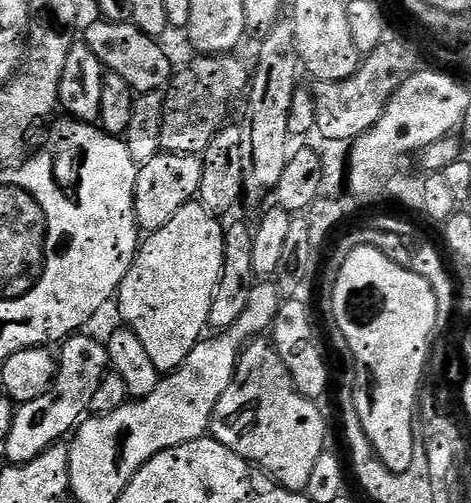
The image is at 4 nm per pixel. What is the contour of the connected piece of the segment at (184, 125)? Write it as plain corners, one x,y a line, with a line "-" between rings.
227,53
224,55
204,55
199,54
198,59
194,59
190,64
187,65
186,68
183,69
182,72
175,74
173,78
171,78
168,86
164,91
164,98
166,104
164,105
164,126
160,129
160,145
162,146
162,151
166,153
184,153
185,155
197,155
201,156
202,152
208,149
208,145
212,141
212,137
216,137
216,133
219,131
221,127
227,126
228,120
226,119
230,115
230,102
233,99
241,100
243,98
244,92
247,90
248,84
252,78
252,71
249,66
245,67
244,64
241,63
240,60
237,59
237,54

